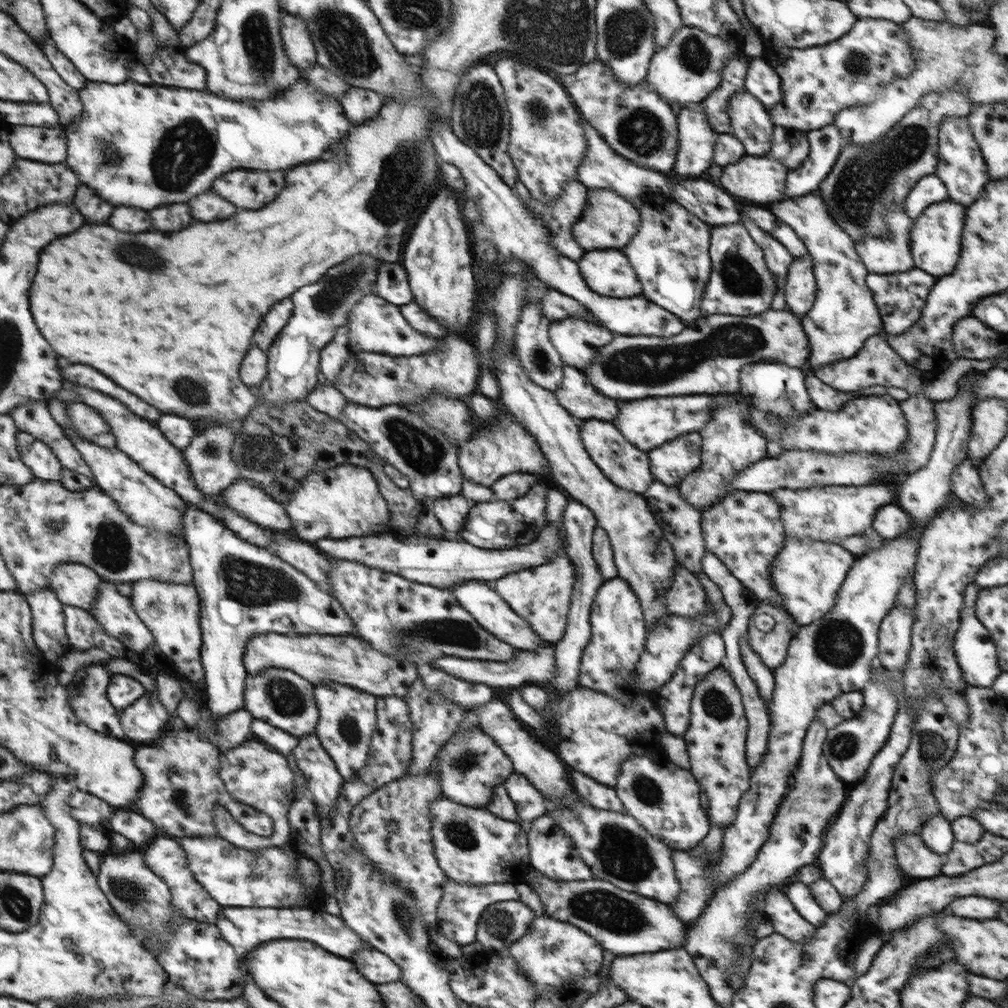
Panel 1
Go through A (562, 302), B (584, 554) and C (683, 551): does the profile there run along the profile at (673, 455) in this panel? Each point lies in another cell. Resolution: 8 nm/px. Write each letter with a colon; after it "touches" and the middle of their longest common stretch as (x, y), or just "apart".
A: apart
B: apart
C: touches (663, 483)

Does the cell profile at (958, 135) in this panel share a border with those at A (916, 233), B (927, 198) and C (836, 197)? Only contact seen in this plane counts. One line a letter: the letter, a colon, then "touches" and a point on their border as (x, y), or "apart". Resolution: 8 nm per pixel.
A: touches (956, 202)
B: touches (944, 186)
C: touches (954, 115)

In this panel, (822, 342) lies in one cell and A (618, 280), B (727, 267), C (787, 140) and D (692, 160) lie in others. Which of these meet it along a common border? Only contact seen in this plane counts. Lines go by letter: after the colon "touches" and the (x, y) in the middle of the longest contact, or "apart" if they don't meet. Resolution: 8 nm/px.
A: apart
B: apart
C: apart
D: apart

